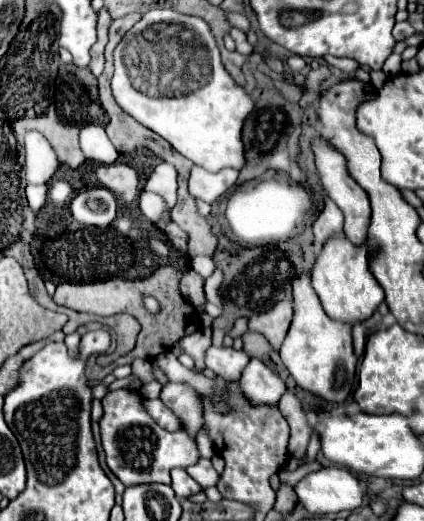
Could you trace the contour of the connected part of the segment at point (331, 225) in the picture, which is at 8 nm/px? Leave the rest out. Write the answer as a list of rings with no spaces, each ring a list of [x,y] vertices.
[[[324,197],[324,211],[318,215],[318,219],[314,221],[312,229],[314,229],[314,247],[316,251],[322,249],[322,245],[336,233],[342,231],[342,223],[344,217],[340,215],[340,209],[328,199]]]

